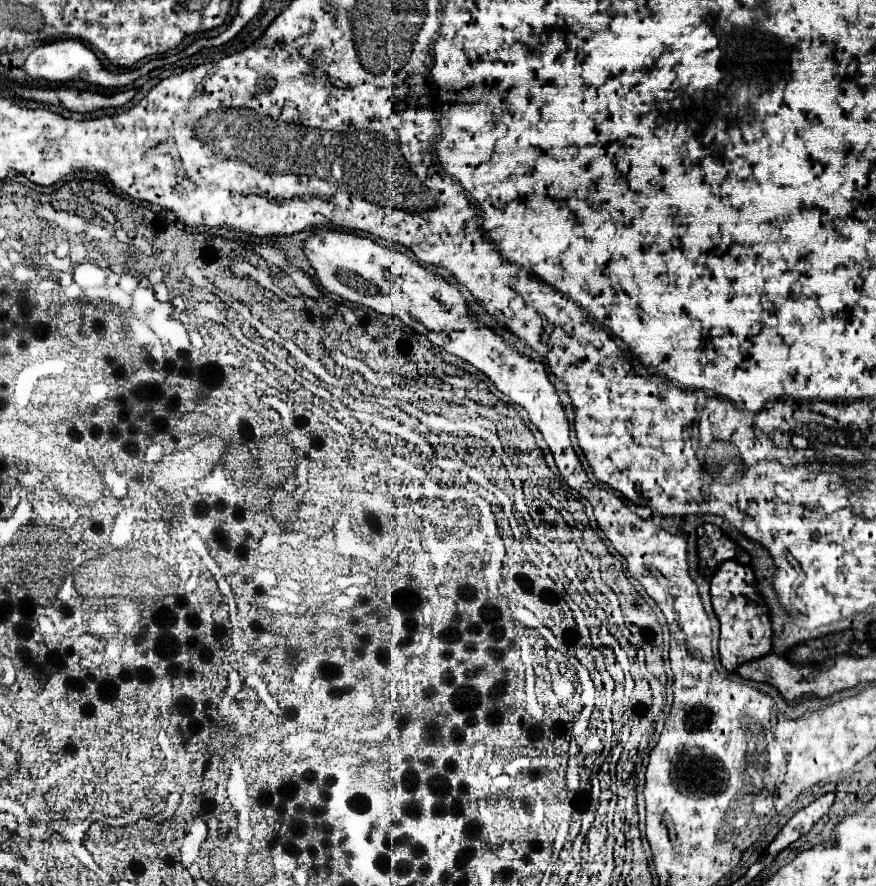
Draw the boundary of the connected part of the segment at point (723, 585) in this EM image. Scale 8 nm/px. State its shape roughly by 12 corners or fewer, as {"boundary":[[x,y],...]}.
{"boundary":[[724,561],[710,593],[724,669],[772,651],[752,567]]}

